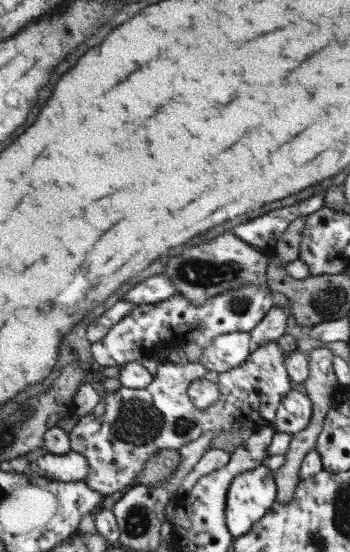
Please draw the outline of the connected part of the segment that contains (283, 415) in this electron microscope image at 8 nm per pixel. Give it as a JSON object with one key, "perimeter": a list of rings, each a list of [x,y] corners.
{"perimeter":[[[292,390],[280,403],[275,430],[296,435],[310,425],[312,413],[312,398],[306,392]]]}

